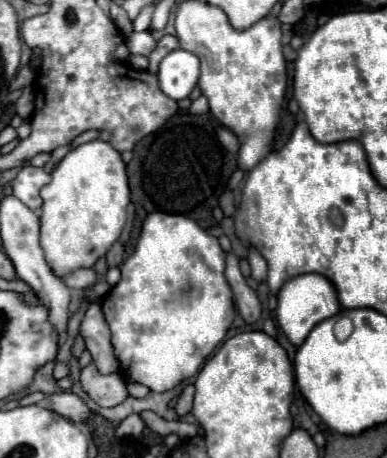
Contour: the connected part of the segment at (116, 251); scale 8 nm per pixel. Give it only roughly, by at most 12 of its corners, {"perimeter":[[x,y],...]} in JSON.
{"perimeter":[[115,243],[107,251],[107,265],[119,267],[123,261],[123,245]]}

